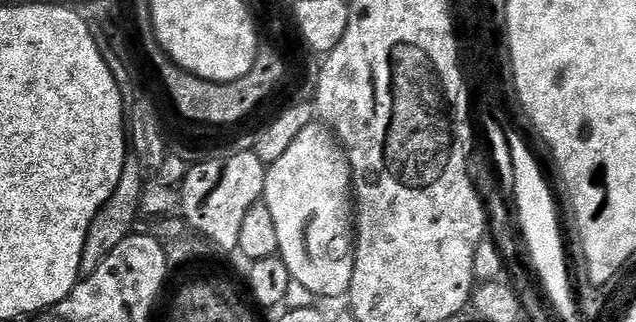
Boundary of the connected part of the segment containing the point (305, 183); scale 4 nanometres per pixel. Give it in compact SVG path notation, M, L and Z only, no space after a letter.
M314 121L303 129L283 157L268 168L263 201L267 209L271 209L271 217L275 217L281 246L279 254L293 281L307 285L307 289L316 295L348 296L351 277L355 273L355 184L349 156L324 122Z

